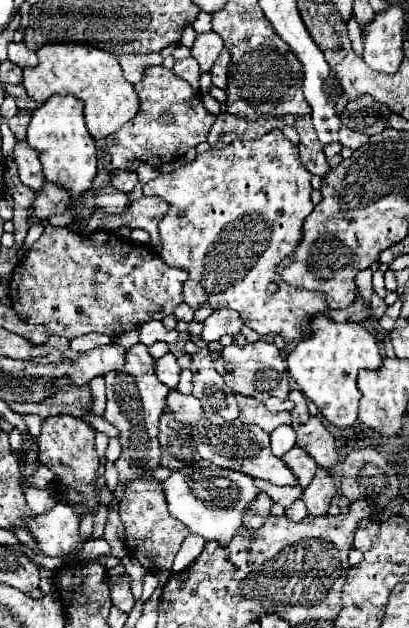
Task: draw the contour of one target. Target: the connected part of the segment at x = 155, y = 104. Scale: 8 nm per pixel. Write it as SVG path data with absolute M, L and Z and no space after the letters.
M150 66L142 76L144 78L134 86L140 100L138 114L134 116L134 120L118 128L114 136L106 138L112 164L120 170L130 170L130 164L134 160L150 166L160 166L182 158L190 148L206 142L210 126L216 120L216 116L204 108L202 96L196 94L196 90L186 84L186 80L174 76L172 70Z

